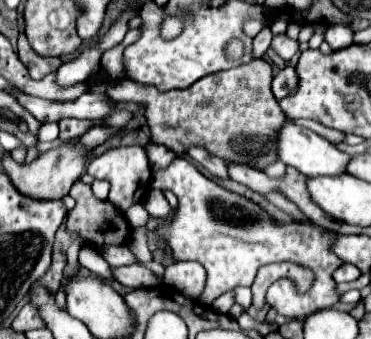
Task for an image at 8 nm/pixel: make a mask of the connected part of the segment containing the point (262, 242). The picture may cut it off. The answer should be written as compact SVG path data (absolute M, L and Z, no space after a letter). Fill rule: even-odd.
M176 156L164 170L156 170L150 184L158 190L168 188L178 198L178 208L170 224L160 224L154 232L166 242L174 262L196 260L206 268L208 282L204 294L200 296L206 304L212 304L220 294L232 290L234 286L252 286L254 270L272 262L296 262L310 268L316 276L314 286L306 294L298 294L290 280L274 282L268 290L268 306L272 306L278 314L304 322L306 316L316 310L324 310L340 302L341 294L336 292L332 275L344 264L344 260L330 250L336 240L334 232L310 222L278 224L252 200L230 192L200 174L184 156Z

